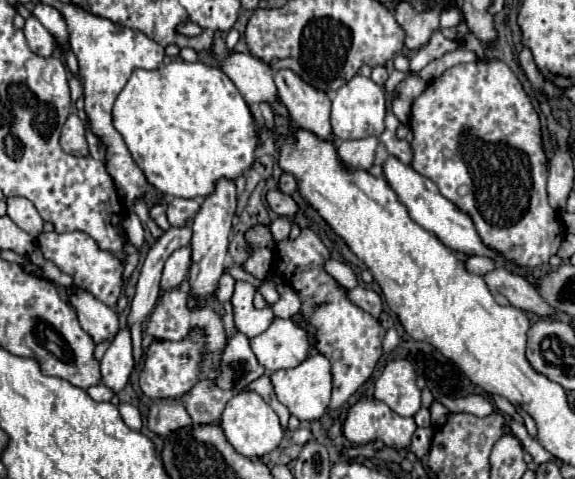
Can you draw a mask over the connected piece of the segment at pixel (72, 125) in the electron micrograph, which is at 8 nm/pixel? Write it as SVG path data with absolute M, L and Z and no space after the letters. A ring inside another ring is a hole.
M71 113L61 129L61 139L59 139L61 147L65 153L69 155L77 155L77 157L83 157L87 155L87 141L85 141L85 129L83 129L83 123L81 119Z

